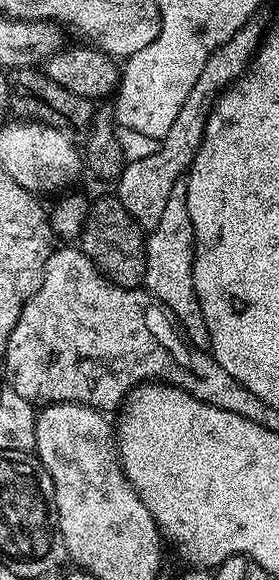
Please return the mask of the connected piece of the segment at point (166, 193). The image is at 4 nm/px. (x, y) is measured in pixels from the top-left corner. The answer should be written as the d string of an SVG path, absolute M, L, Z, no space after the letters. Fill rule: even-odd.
M250 23L240 29L230 41L220 45L209 56L207 63L203 63L203 72L200 73L199 79L195 79L191 95L187 95L183 107L179 107L179 115L175 115L167 135L160 138L161 149L147 154L146 157L137 157L130 165L128 162L122 168L115 181L115 196L119 203L123 203L127 215L131 215L131 219L135 219L135 223L140 225L142 230L151 230L159 223L163 210L167 208L167 199L171 199L171 191L186 176L187 170L197 157L201 139L205 134L205 124L214 105L221 94L248 69L249 62L252 61L262 40L263 29L256 23Z

